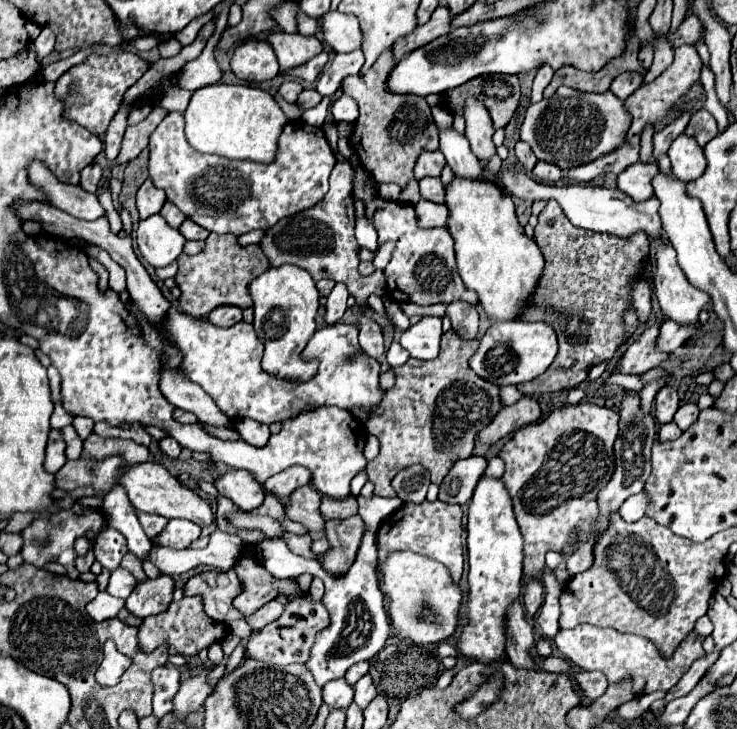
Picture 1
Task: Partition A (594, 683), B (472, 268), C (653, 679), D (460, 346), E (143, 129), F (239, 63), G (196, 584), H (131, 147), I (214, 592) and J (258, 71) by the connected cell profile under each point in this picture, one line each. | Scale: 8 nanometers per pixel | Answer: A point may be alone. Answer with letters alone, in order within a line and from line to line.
A
B
C
D
E H
F J
G I

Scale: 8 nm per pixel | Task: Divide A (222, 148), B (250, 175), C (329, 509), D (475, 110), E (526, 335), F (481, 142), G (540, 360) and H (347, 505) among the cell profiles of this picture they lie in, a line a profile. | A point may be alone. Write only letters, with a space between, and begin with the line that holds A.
A
B
C H
D F
E G

